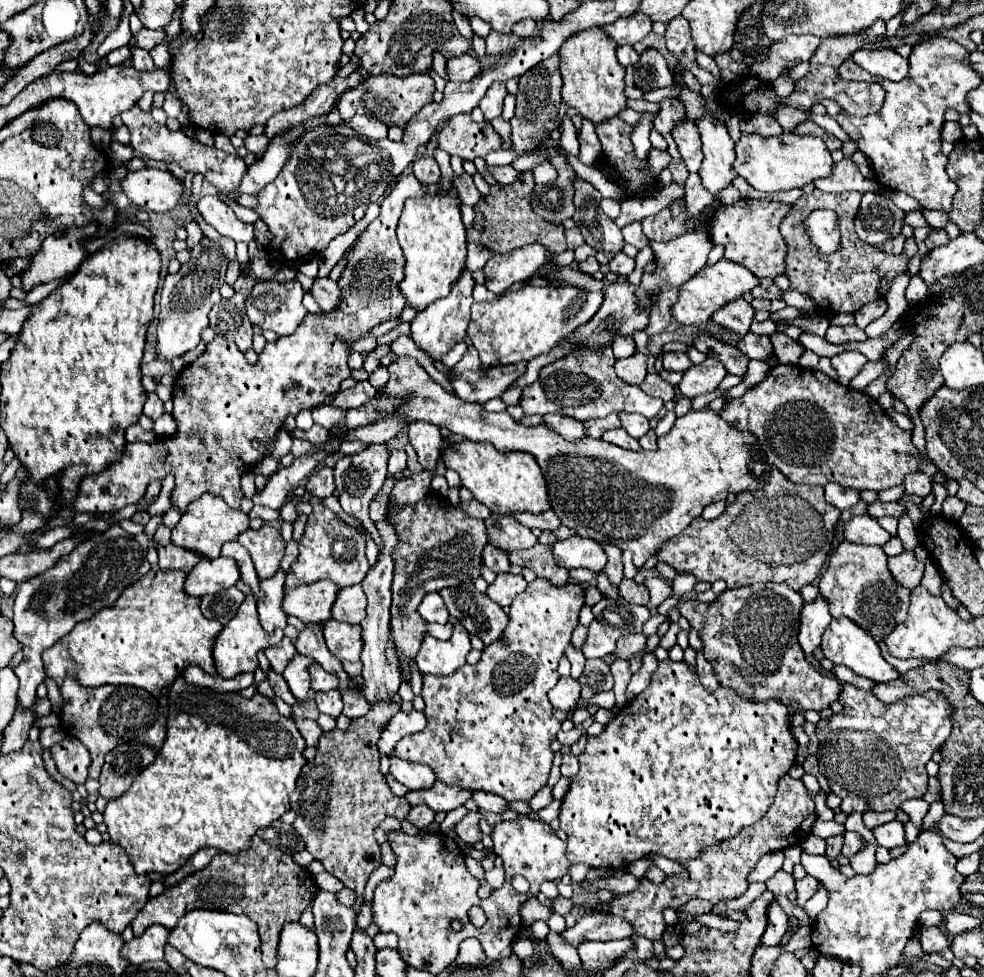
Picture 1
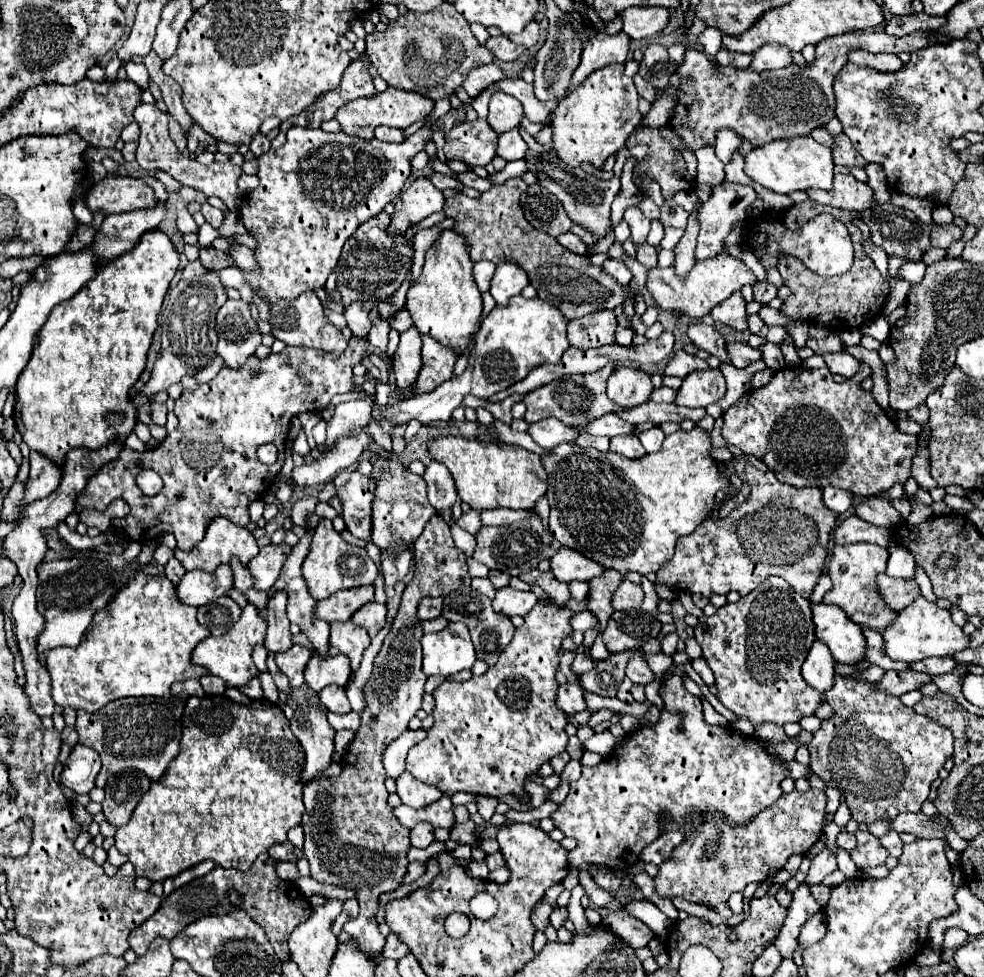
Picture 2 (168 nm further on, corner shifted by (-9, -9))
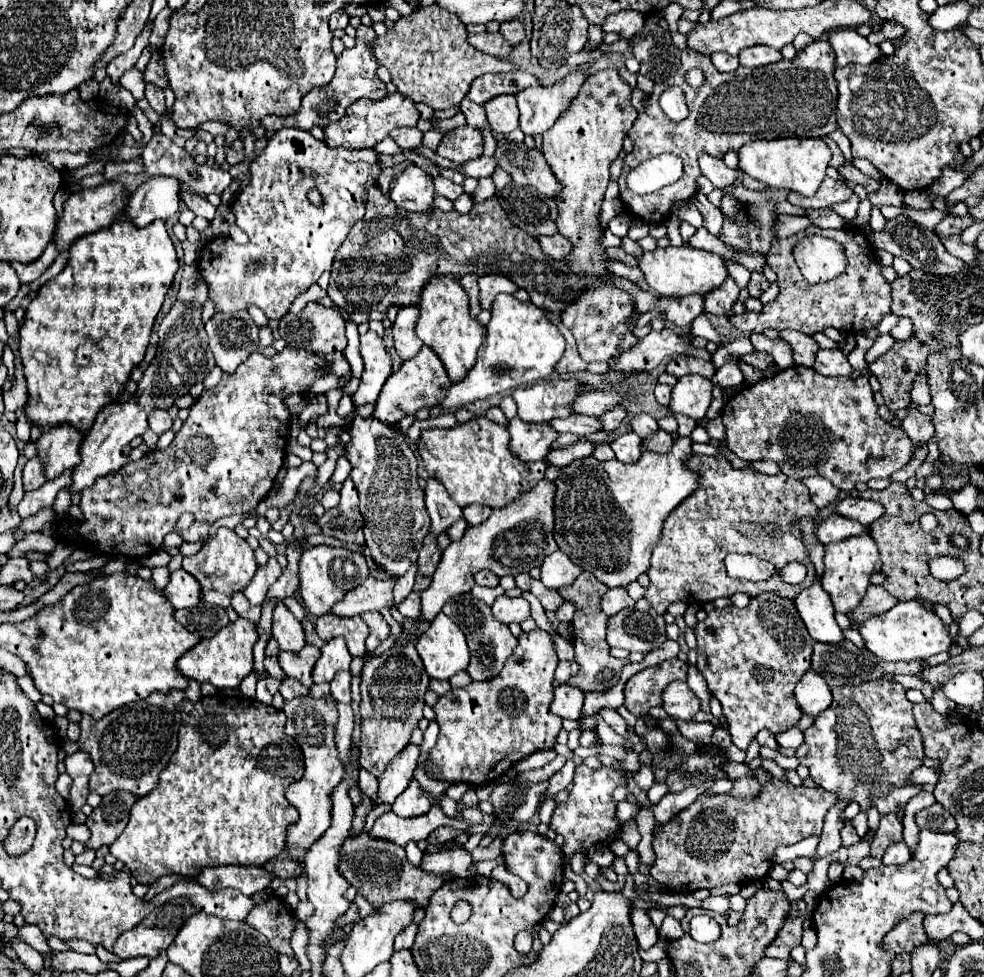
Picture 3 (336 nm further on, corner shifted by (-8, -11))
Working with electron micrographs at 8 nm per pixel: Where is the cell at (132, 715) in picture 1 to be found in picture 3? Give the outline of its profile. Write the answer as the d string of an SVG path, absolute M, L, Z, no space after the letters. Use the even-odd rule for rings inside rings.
M151 693L139 705L123 705L103 719L95 721L89 715L83 715L79 727L79 749L89 753L95 769L89 777L89 789L107 795L111 791L129 791L135 797L151 793L159 783L159 773L167 767L171 755L177 749L177 731L179 715L175 713L173 695ZM137 707L137 709L135 709Z

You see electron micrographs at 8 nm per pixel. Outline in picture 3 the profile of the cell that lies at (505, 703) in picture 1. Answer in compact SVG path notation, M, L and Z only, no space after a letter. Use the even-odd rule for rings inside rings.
M537 629L533 633L523 633L515 653L507 659L499 677L485 683L469 683L463 689L451 689L447 695L439 697L435 709L439 723L439 737L431 749L431 759L427 769L437 779L447 779L451 783L473 783L485 785L507 773L519 759L539 751L551 749L561 731L561 719L551 713L549 703L553 699L553 673L557 669L557 655L549 633Z

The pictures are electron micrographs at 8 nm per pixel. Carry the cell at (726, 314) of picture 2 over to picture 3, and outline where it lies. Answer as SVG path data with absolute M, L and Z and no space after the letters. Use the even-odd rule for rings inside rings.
M727 277L723 281L723 287L719 287L719 291L711 291L711 295L705 295L705 309L717 315L733 315L731 307L733 301L737 301L737 297L739 297L739 287L733 281L733 277Z

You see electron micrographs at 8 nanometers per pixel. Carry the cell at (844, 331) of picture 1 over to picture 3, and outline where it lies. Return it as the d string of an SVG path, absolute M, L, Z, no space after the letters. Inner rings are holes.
M781 331L779 337L791 345L793 361L801 367L811 367L815 361L815 353L819 351L819 345L813 341L813 337L803 335L801 331Z

